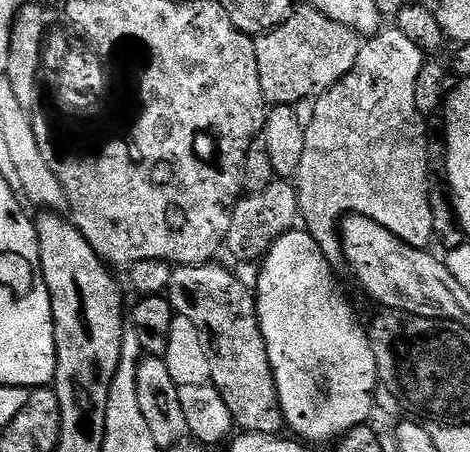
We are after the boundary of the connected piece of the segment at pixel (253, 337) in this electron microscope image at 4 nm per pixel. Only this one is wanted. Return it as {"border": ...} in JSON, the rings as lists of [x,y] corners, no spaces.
{"border":[[[218,262],[184,264],[170,274],[168,299],[177,315],[188,318],[200,330],[210,363],[210,383],[224,398],[235,425],[242,432],[276,436],[283,431],[282,407],[278,401],[268,350],[258,321],[255,293],[241,284]]]}

